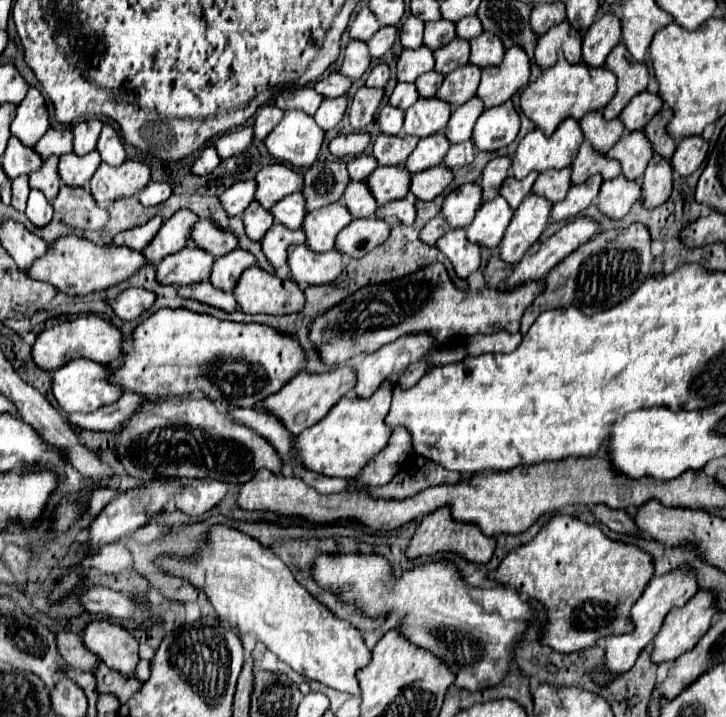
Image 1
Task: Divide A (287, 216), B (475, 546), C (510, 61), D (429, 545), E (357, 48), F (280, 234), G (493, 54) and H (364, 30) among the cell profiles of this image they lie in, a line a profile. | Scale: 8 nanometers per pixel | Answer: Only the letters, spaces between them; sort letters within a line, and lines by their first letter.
A
B D
C
E
F
G
H

